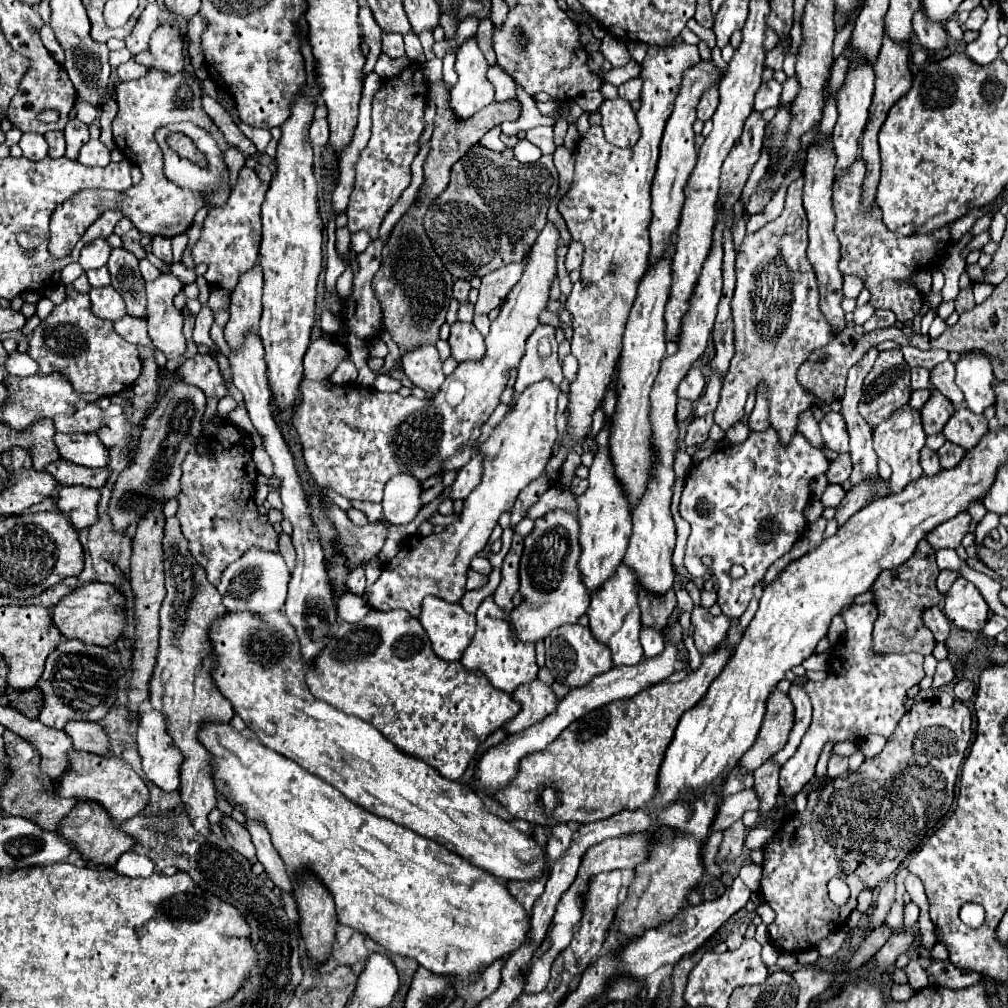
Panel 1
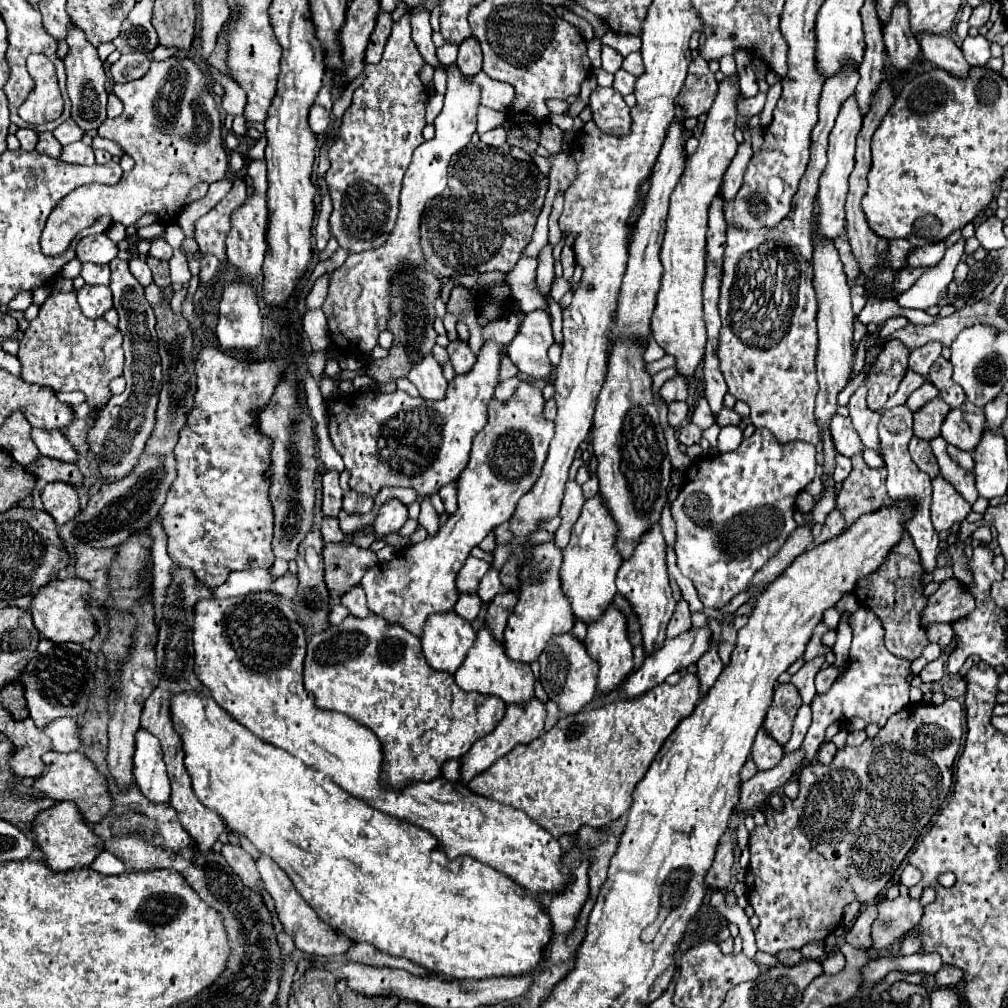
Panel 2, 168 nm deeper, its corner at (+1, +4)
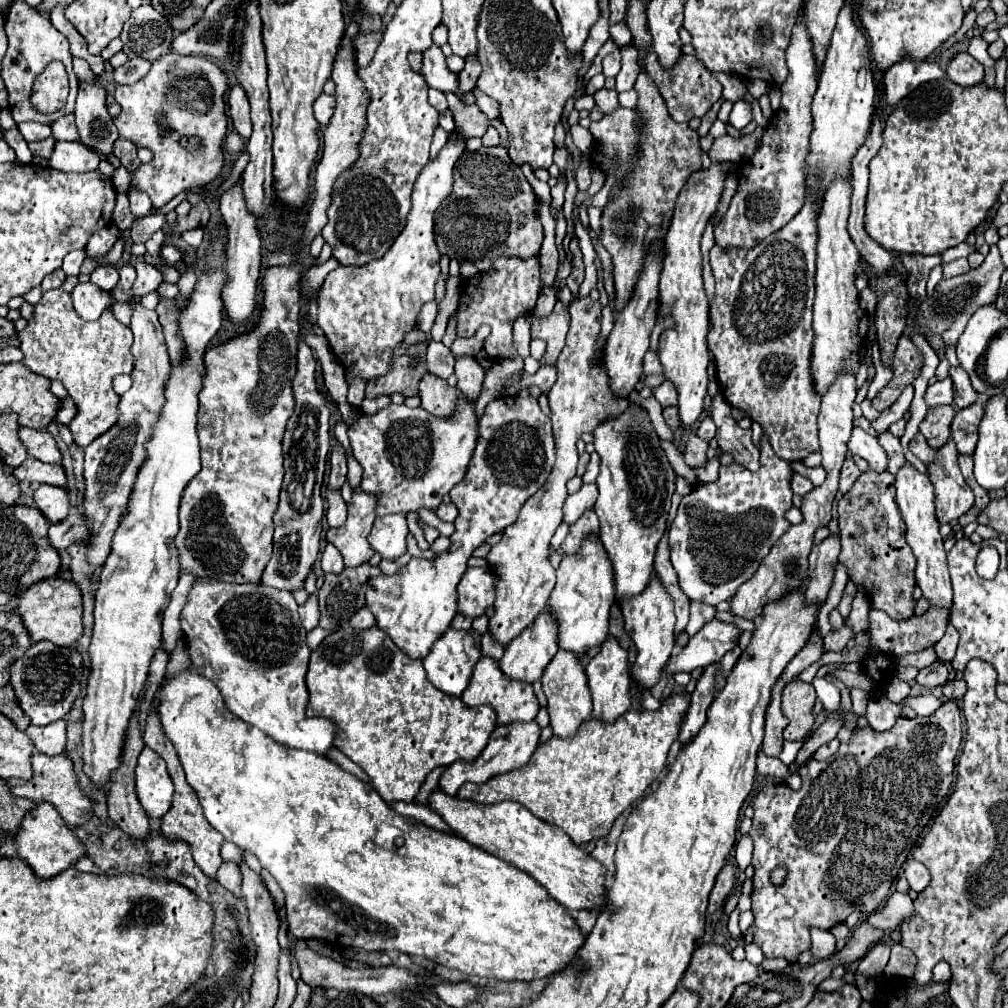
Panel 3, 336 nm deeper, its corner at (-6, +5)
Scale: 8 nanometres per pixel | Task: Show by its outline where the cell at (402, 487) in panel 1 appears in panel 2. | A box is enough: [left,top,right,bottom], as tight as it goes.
[373,498,409,536]

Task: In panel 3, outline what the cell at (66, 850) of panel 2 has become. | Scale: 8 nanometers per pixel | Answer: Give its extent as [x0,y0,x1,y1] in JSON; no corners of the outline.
[14,803,84,879]

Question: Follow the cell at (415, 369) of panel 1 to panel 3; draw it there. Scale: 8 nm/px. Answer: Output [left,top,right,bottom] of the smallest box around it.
[420,373,458,417]

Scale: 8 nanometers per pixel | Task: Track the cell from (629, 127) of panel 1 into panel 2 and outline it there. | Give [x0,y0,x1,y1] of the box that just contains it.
[589,86,631,136]

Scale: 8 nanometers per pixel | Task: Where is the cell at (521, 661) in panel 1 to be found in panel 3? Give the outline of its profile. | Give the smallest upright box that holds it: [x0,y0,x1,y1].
[462,657,538,725]

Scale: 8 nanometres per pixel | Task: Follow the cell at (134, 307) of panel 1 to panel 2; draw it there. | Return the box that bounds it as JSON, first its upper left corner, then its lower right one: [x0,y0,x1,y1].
[89,258,161,480]

